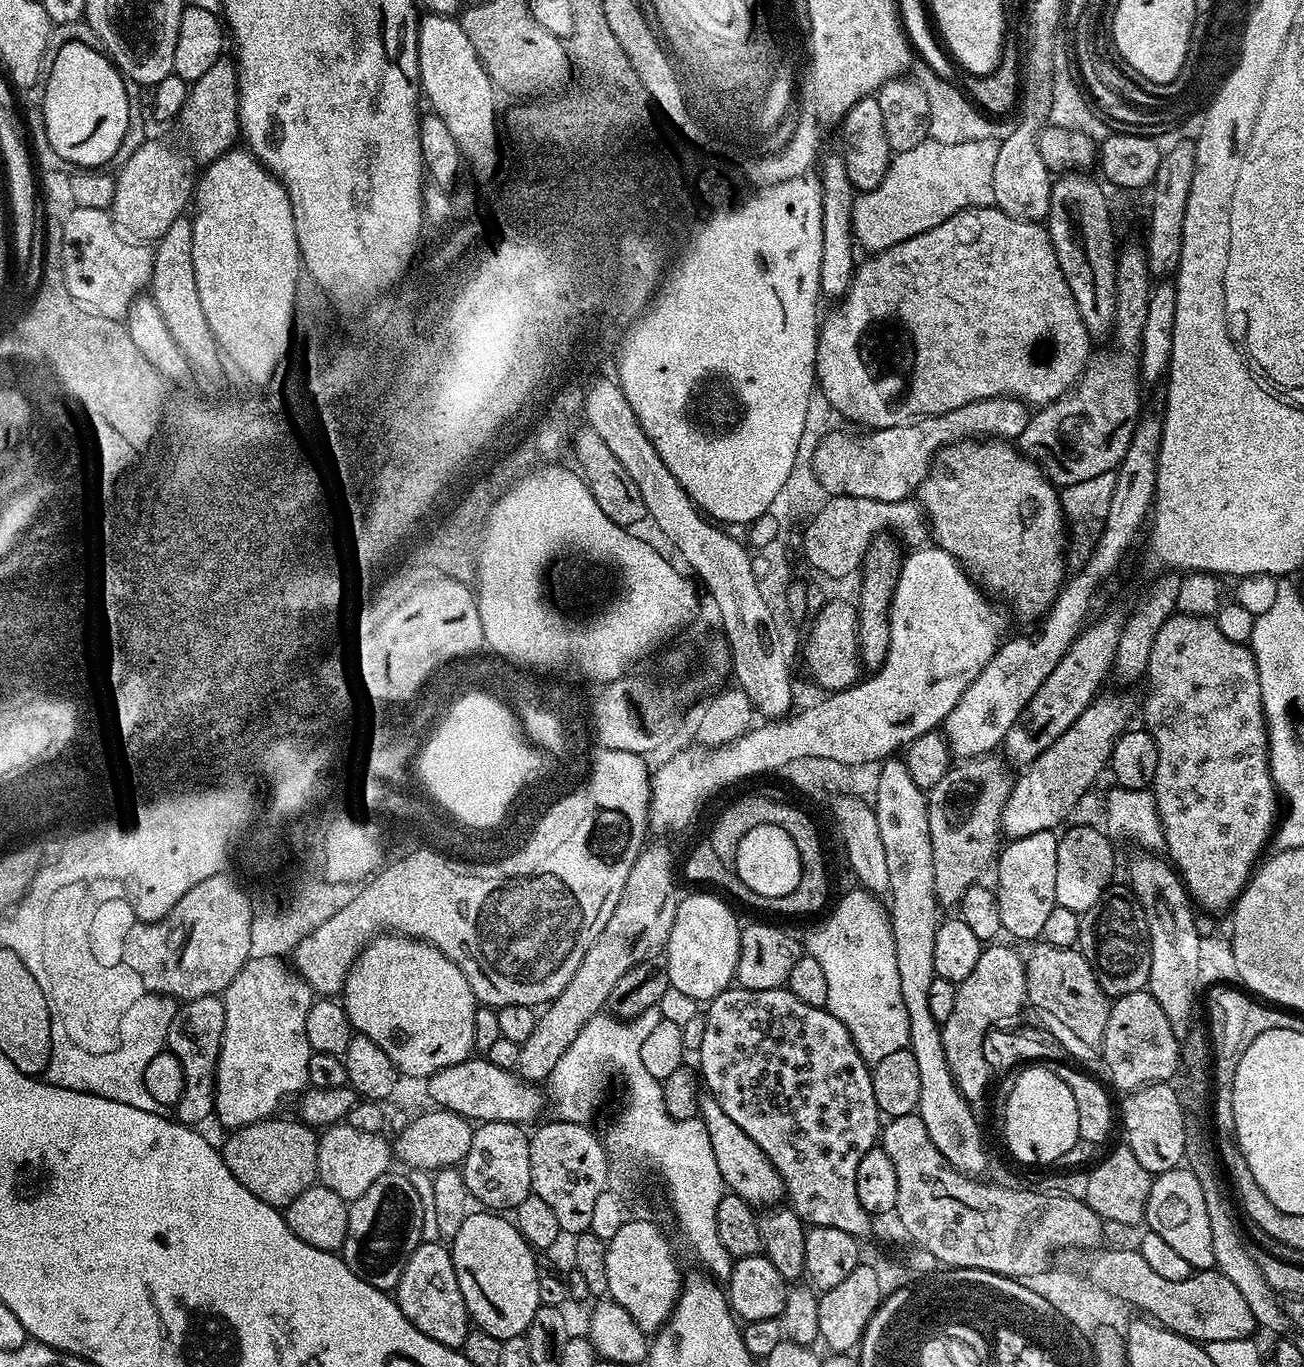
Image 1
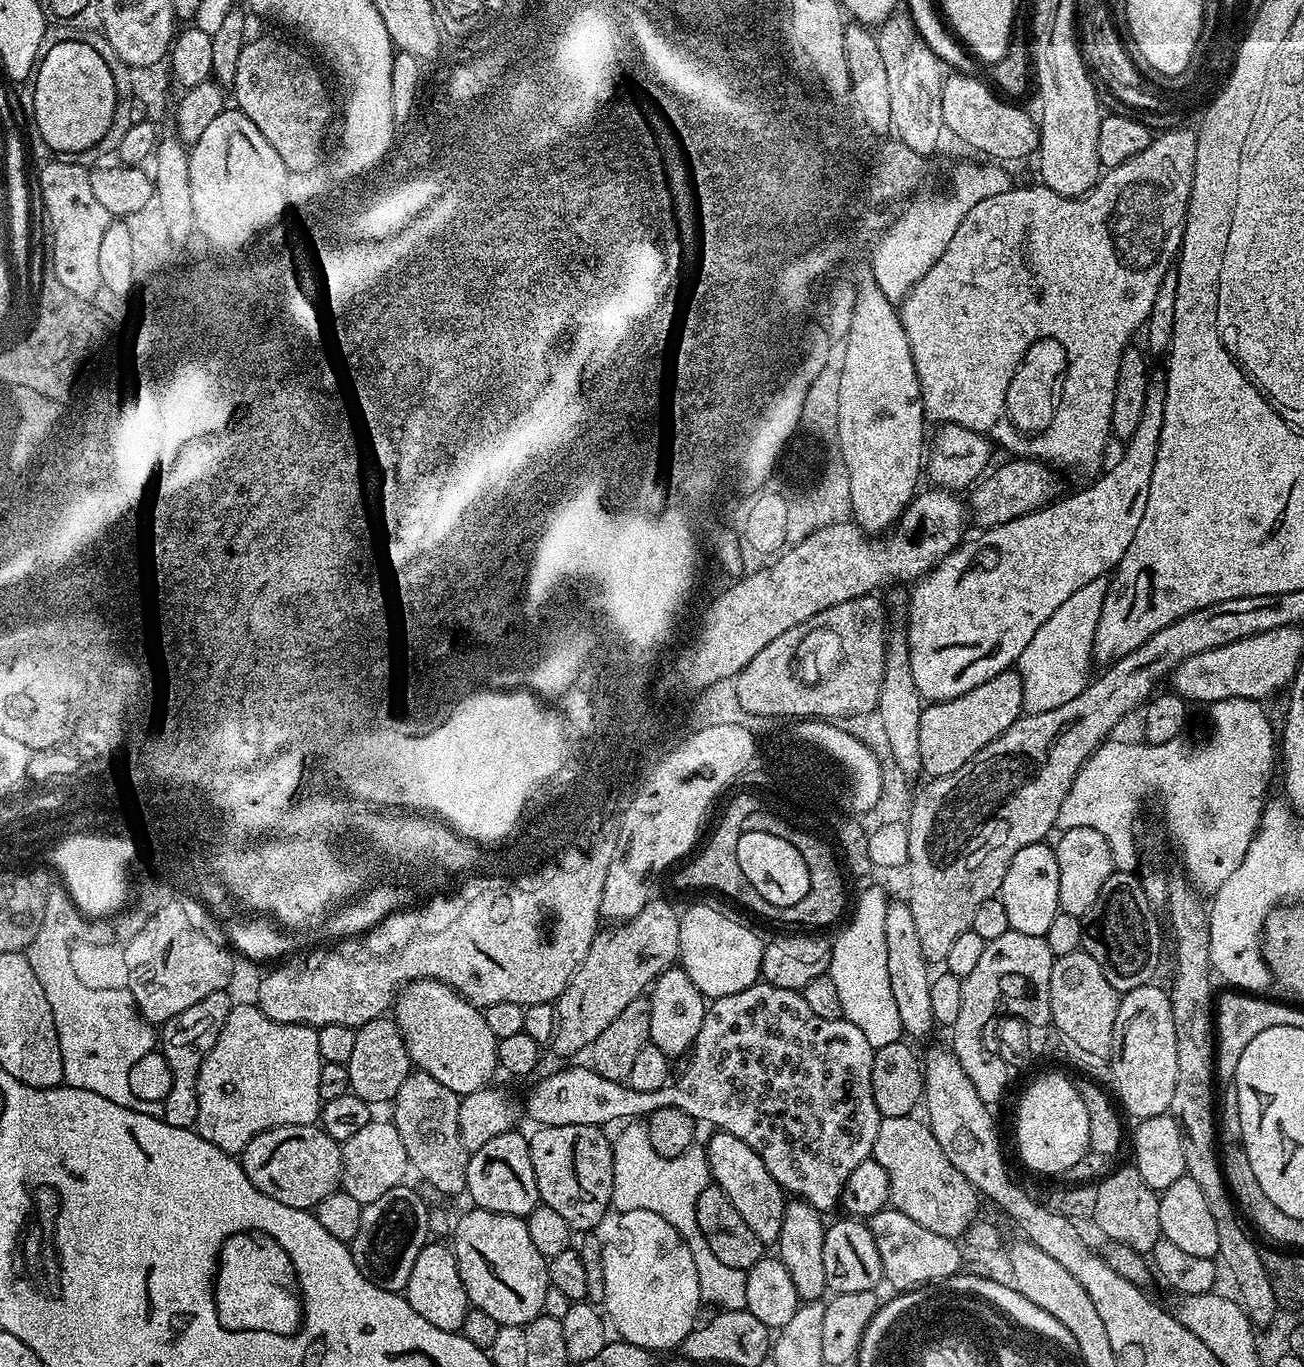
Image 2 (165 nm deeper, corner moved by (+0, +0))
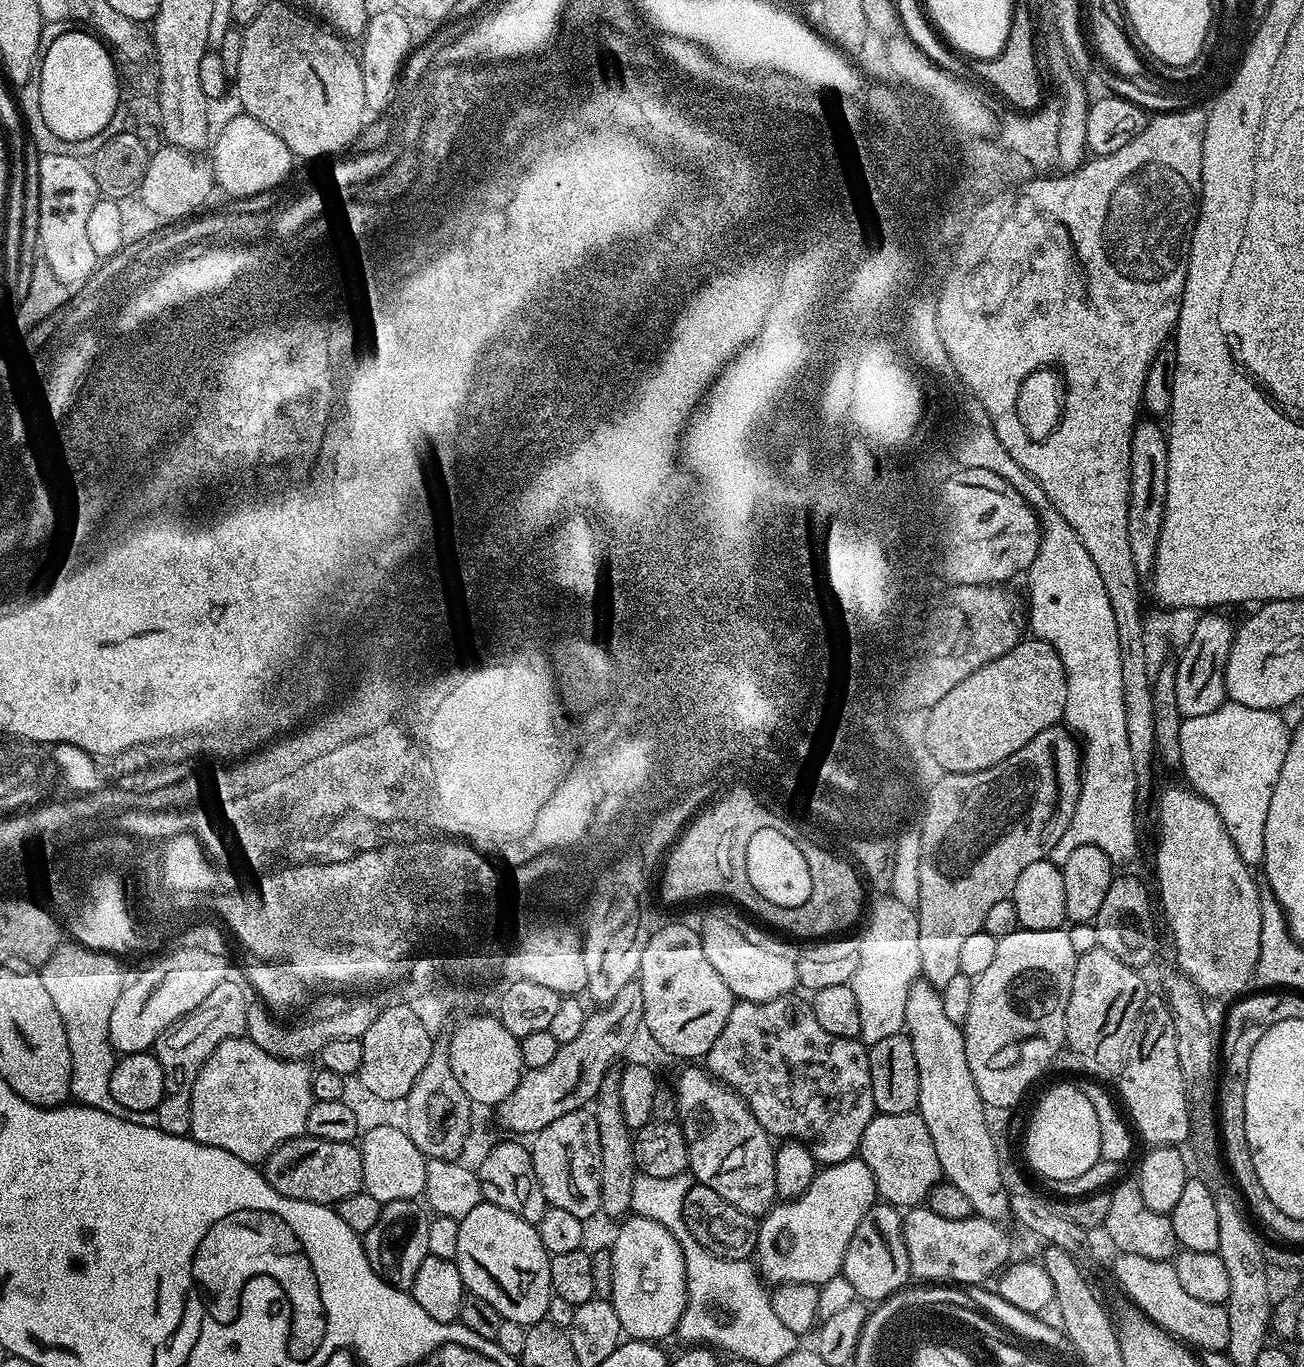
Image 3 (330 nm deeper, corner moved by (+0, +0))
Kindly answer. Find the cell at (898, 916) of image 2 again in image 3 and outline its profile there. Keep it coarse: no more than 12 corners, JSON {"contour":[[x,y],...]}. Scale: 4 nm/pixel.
{"contour":[[913,980],[906,1035],[943,1179],[1009,1219],[961,1025]]}

